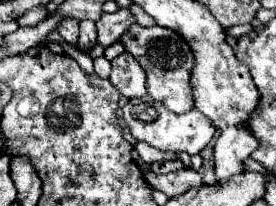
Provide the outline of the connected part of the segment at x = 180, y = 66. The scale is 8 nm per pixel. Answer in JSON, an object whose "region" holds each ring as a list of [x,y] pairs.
{"region":[[[134,23],[130,31],[122,35],[122,43],[126,51],[132,53],[132,57],[146,71],[146,89],[152,99],[164,103],[174,113],[186,113],[194,107],[194,89],[190,85],[190,69],[194,69],[194,55],[190,53],[190,45],[186,45],[182,37],[174,37],[174,31],[166,27],[142,27]]]}

